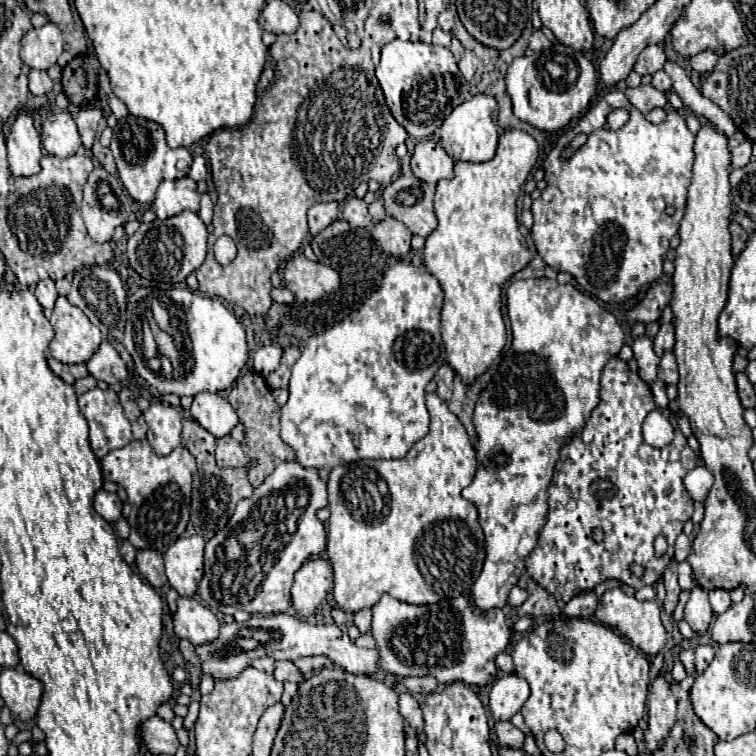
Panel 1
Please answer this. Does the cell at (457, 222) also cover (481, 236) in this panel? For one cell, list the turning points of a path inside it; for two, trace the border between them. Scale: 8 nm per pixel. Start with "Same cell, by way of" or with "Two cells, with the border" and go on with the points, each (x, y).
Same cell, by way of (471, 230)

